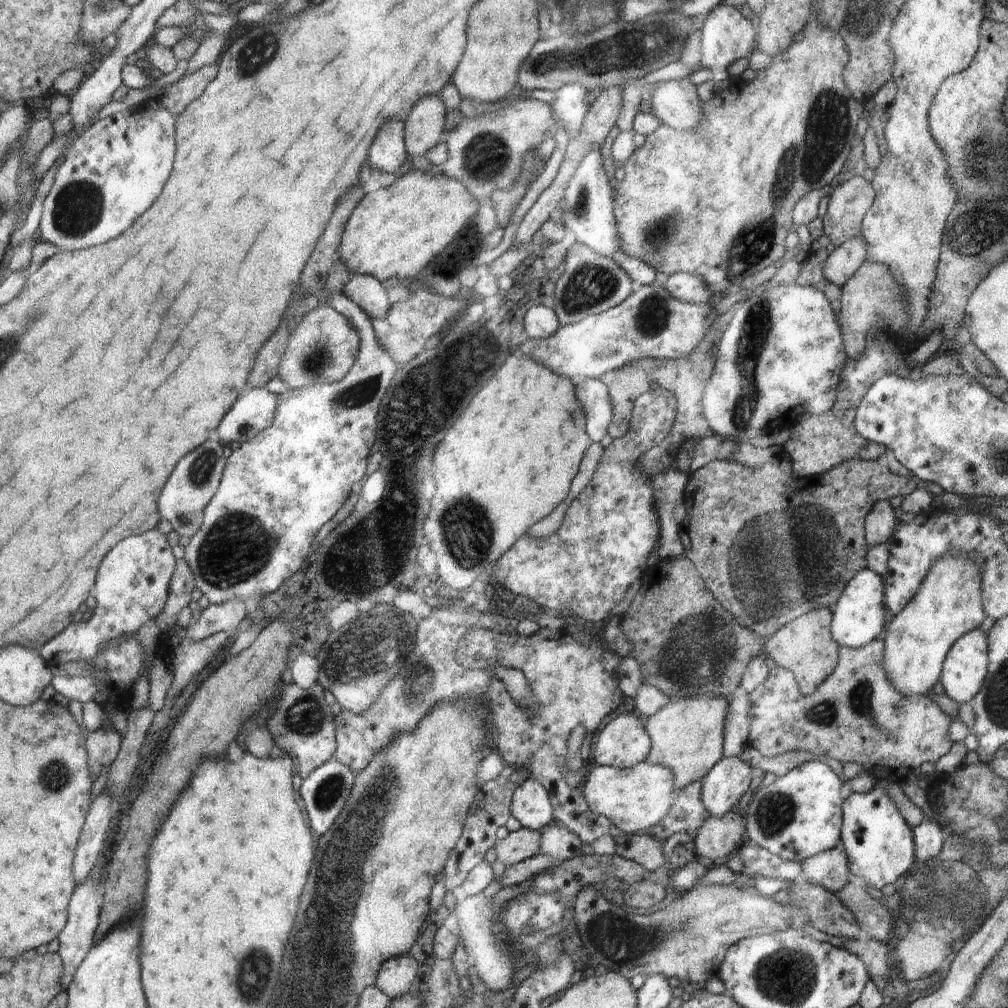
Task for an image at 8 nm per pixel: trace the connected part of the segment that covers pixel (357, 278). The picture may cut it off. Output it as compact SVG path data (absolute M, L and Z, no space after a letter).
M352 274L342 294L356 303L370 318L383 319L391 310L386 289L372 275Z

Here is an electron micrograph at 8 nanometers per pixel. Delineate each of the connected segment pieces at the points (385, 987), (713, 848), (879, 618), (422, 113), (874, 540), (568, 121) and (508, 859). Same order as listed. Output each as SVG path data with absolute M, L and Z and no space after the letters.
M392 956L384 962L382 969L378 972L375 985L391 996L393 1000L399 999L408 992L412 980L416 978L418 964L414 958L408 956Z
M728 812L723 817L708 816L693 839L696 854L716 863L718 858L730 857L742 842L744 826L747 826L747 820L742 818L742 814Z
M865 568L854 576L840 595L839 602L832 609L834 621L831 623L831 635L840 646L859 649L874 641L884 628L884 588L878 573Z
M436 96L422 99L405 120L407 149L413 156L424 156L440 143L444 126L444 104Z
M890 501L876 503L866 517L867 543L872 546L886 543L896 529L896 516Z
M564 85L554 91L556 100L551 104L553 115L558 123L565 126L568 136L579 135L588 112L585 106L584 95L588 93L582 85Z
M521 827L517 831L510 831L508 836L496 842L494 849L497 859L505 866L523 861L539 852L541 831Z

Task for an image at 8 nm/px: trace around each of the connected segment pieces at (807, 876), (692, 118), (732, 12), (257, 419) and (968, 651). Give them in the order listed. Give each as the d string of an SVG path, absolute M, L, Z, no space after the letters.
M842 843L811 856L801 863L801 867L803 868L802 880L814 883L831 893L836 894L849 882L849 860Z
M679 80L656 87L647 96L653 114L661 123L680 131L693 131L704 118L703 101L698 97L696 85Z
M720 5L714 11L709 12L707 21L701 28L701 66L714 69L720 66L720 70L728 70L728 66L740 58L749 58L754 48L756 32L752 24L740 14L740 8L729 5Z
M254 388L244 394L228 414L228 420L220 426L222 442L225 445L246 443L254 438L272 424L277 404L278 397L267 388Z
M980 628L967 632L951 647L940 678L945 693L957 703L972 701L987 678L987 635Z

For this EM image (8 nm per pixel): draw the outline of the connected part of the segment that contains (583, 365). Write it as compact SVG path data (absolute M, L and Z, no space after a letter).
M642 286L634 294L606 312L560 325L550 338L530 338L520 348L526 356L532 356L530 359L540 360L538 363L572 378L577 385L585 378L600 378L635 360L689 357L716 320L710 304L688 304L673 297L664 286Z

